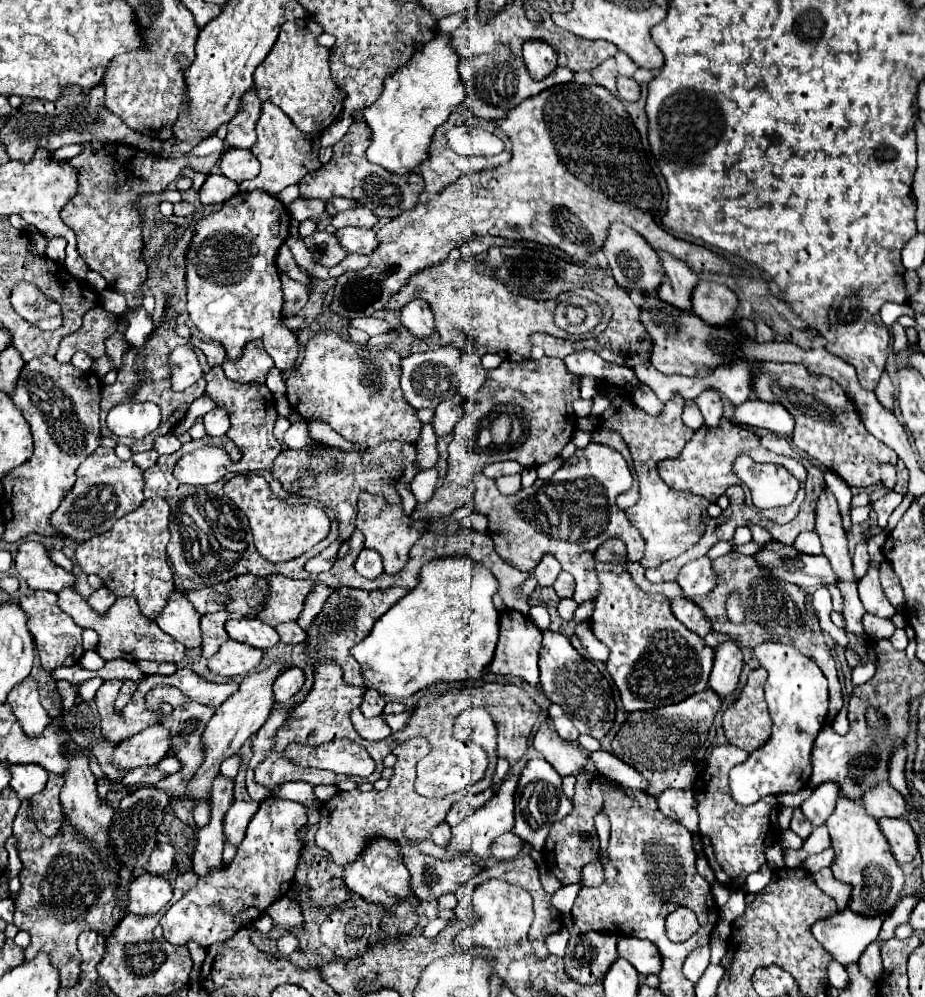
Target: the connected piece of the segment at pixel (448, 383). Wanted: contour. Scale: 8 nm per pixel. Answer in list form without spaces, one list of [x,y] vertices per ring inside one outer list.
[[[452,344],[440,346],[434,352],[422,352],[422,354],[410,354],[400,360],[402,376],[400,376],[400,388],[404,392],[404,400],[412,408],[436,408],[440,402],[450,400],[458,392],[458,378],[456,378],[456,364],[460,360],[460,350]]]

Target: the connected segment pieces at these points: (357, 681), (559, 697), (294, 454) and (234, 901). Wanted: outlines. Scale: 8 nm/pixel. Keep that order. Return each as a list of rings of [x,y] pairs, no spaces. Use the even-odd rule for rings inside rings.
[[[336,588],[328,600],[324,602],[322,612],[312,620],[308,632],[306,632],[306,658],[308,658],[308,666],[312,670],[316,670],[316,662],[322,660],[330,660],[336,662],[342,668],[342,678],[346,684],[356,686],[356,688],[364,688],[364,676],[360,670],[360,664],[354,660],[354,656],[350,654],[352,646],[356,646],[358,642],[362,642],[368,632],[372,630],[374,622],[386,612],[390,610],[408,590],[404,588],[386,588],[386,590],[358,590],[358,588]]]
[[[544,632],[540,648],[540,684],[550,702],[562,706],[566,716],[574,722],[580,734],[590,734],[592,738],[604,738],[614,722],[614,698],[608,680],[598,672],[598,668],[582,658],[570,644],[570,640],[558,632]]]
[[[380,442],[376,448],[370,450],[360,450],[360,452],[346,452],[334,446],[318,444],[310,446],[306,450],[292,450],[286,448],[282,454],[276,456],[272,464],[272,476],[282,484],[282,488],[290,494],[304,496],[308,482],[318,482],[318,484],[332,484],[324,486],[324,504],[326,508],[332,508],[340,526],[340,538],[350,538],[354,532],[354,522],[356,522],[356,498],[360,490],[368,490],[372,495],[381,495],[386,500],[388,506],[398,506],[402,504],[400,494],[396,492],[396,484],[402,480],[406,484],[412,482],[412,478],[418,474],[418,464],[416,464],[416,446],[410,442]],[[304,478],[308,478],[304,482]],[[298,482],[298,486],[294,484]]]
[[[262,800],[232,864],[220,868],[218,874],[200,878],[198,884],[162,916],[160,926],[164,928],[164,938],[174,946],[184,946],[188,940],[194,940],[202,948],[226,942],[238,928],[256,920],[274,900],[282,898],[294,886],[292,880],[302,848],[296,830],[306,824],[308,812],[308,806],[294,800]]]

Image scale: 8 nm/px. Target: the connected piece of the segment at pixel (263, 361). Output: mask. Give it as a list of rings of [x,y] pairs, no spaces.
[[[252,340],[242,348],[242,356],[236,360],[226,360],[222,364],[222,370],[226,372],[228,378],[236,382],[264,382],[266,372],[274,366],[272,358],[266,354],[264,346],[260,340]]]

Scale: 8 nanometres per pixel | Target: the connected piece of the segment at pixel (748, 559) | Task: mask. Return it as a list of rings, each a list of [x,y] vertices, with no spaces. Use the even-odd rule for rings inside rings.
[[[726,554],[722,558],[714,560],[712,568],[718,576],[718,584],[706,598],[696,598],[696,604],[710,618],[712,628],[718,634],[726,634],[738,646],[744,646],[744,648],[752,648],[752,646],[756,646],[756,642],[774,642],[774,640],[800,648],[804,656],[812,658],[820,666],[820,670],[824,672],[826,680],[828,680],[828,686],[830,686],[828,722],[832,722],[834,716],[842,708],[842,690],[840,690],[834,658],[824,642],[822,630],[818,626],[818,618],[810,606],[810,596],[794,584],[772,578],[764,568],[756,566],[756,560],[752,556]],[[728,590],[744,590],[744,602],[748,602],[748,626],[734,626],[732,622],[728,622],[728,618],[724,614],[724,598],[728,596]],[[754,626],[756,626],[756,630],[754,630]]]

